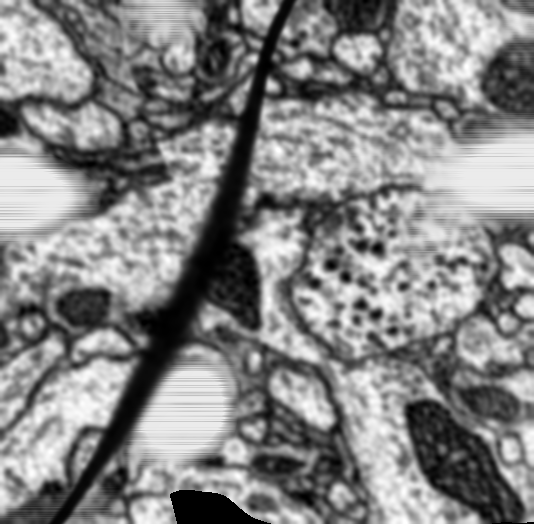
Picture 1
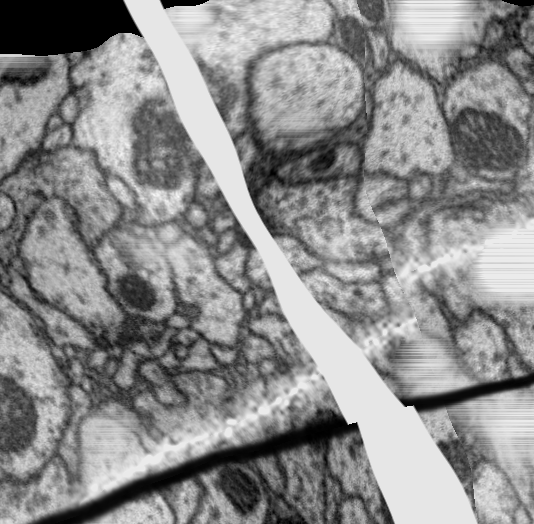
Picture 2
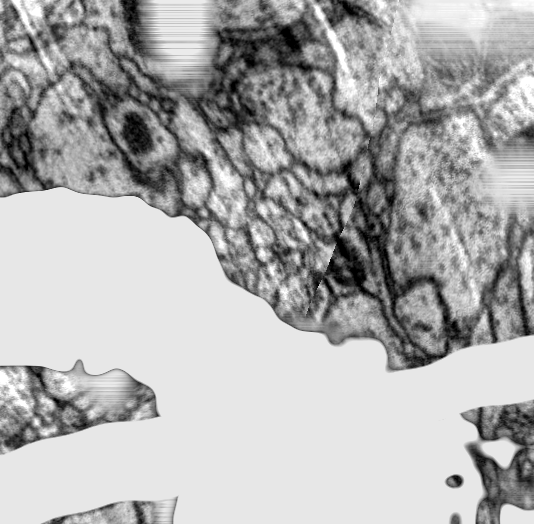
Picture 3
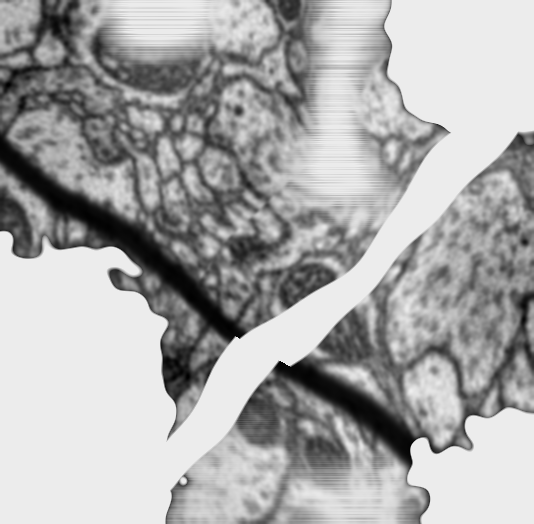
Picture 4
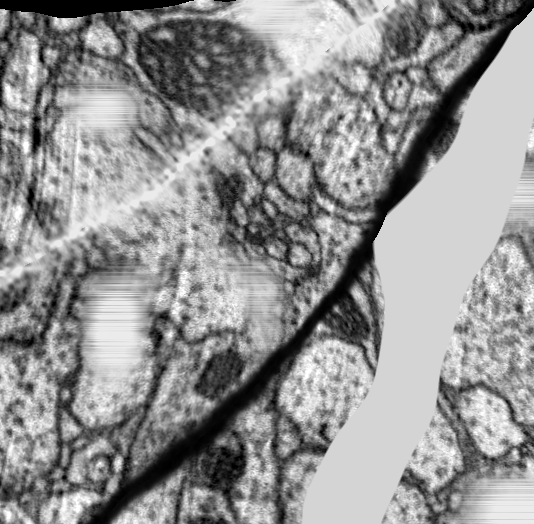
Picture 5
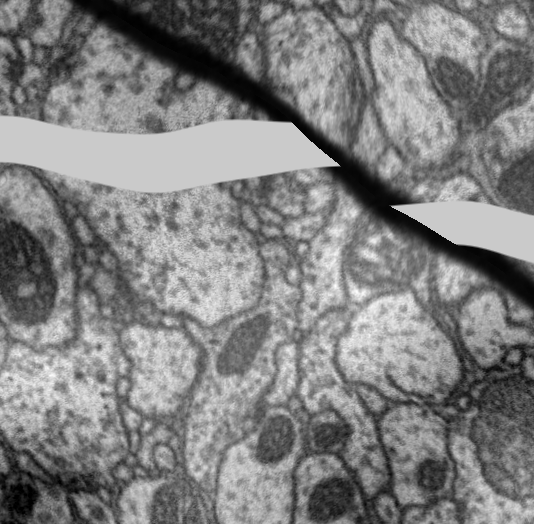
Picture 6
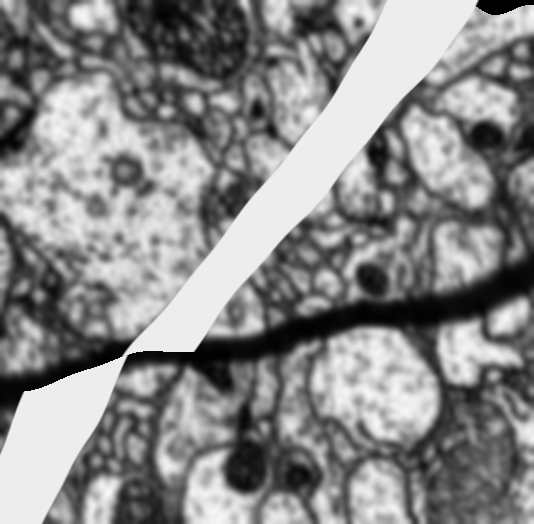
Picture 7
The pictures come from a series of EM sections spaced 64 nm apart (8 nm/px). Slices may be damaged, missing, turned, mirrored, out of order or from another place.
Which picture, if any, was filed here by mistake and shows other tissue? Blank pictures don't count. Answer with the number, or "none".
1

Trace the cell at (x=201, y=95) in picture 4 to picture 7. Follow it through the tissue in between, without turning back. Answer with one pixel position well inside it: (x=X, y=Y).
(x=257, y=109)

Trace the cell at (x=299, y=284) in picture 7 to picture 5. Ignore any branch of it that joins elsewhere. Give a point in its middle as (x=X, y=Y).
(x=275, y=249)

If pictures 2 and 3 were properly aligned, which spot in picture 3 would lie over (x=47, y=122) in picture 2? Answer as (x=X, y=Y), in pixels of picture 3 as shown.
(x=59, y=3)

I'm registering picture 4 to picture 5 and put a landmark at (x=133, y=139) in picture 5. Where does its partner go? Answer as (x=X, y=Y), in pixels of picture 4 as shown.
(x=83, y=121)

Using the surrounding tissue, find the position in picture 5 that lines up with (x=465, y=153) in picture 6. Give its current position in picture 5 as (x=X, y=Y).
(x=520, y=229)

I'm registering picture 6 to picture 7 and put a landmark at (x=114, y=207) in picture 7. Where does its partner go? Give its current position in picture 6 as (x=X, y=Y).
(x=171, y=118)

